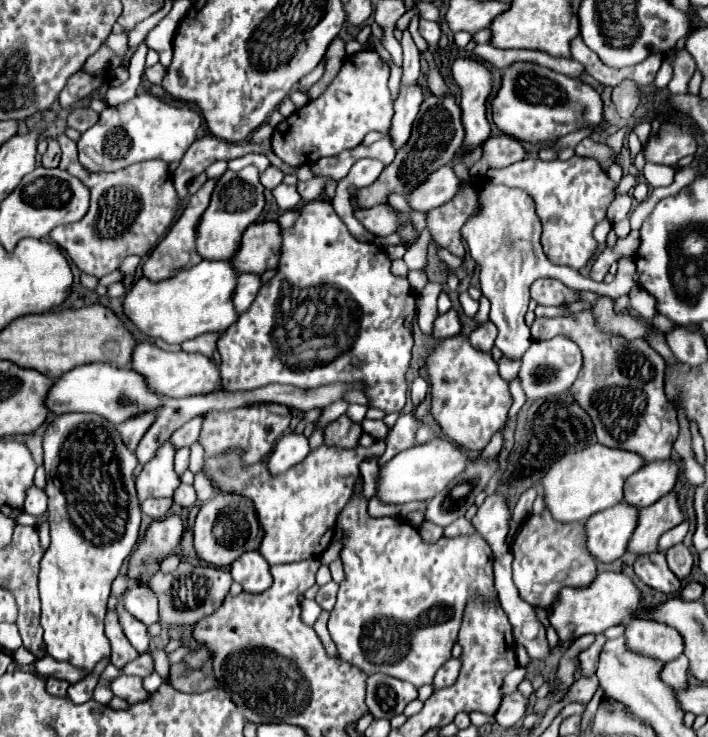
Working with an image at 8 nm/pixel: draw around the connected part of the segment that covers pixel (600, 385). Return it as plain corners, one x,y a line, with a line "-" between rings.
592,312
574,314
574,318
536,318
532,338
546,340
558,334
570,336
582,350
584,366
570,388
574,400
594,422
598,442
608,448
636,452
642,460
666,460
678,436
676,410
664,394
664,360
646,340
622,340
602,334
596,328

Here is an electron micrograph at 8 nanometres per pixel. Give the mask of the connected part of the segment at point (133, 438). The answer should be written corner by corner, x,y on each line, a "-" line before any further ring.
146,412
144,416
136,416
136,420
126,420
124,424
118,424
118,432
120,432
124,444
130,450
134,450
154,420
156,420
156,412

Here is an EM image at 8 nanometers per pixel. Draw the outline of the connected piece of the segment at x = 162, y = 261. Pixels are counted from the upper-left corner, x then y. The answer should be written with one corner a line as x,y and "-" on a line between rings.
218,178
208,180
196,194
192,194
192,196
188,198
188,204
186,204
184,212
180,214
180,218
174,222
174,226
170,228
170,232
168,232
168,234
164,236
164,240
152,250
152,254
148,256
148,260
146,260
144,266
142,266
142,274
144,274
148,280
154,280
154,282
166,280
166,278
174,276
178,270
190,268
190,266
196,266
196,264
202,262
202,258
200,258
198,252
196,252
196,244
194,244
194,240
196,240
196,226
198,226
198,222
200,222
200,218
202,218
202,214
204,214
204,210
208,208
210,194
212,194
216,182
218,182

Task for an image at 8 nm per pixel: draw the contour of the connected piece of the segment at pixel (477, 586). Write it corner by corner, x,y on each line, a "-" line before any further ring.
362,476
356,480
354,492
352,492
348,504
344,506
344,510
338,516
338,526
348,534
348,538
344,542
344,548
342,548
342,554
340,554
340,558
344,562
346,578
340,584
338,602
336,602
334,610
330,612
330,620
328,620
328,630
332,634
332,640
338,646
338,656
342,660
354,664
356,668
360,668
366,674
386,674
386,676
410,682
416,688
420,688
424,684
432,684
432,678
434,678
436,670
446,660
450,660
450,652
452,652
452,646
456,642
456,636
458,636
458,630
460,630
460,624
462,624
462,616
464,616
464,610
466,610
468,602
472,598
482,598
484,602
490,602
490,600
496,598
496,588
494,588
494,578
492,578
492,550
488,548
486,540
480,534
476,534
476,532
468,534
468,536
456,536
456,538
442,536
438,542
428,544
428,542
422,540
418,528
412,528
412,524
408,524
404,518
372,518
372,516
368,516
366,498
362,496

